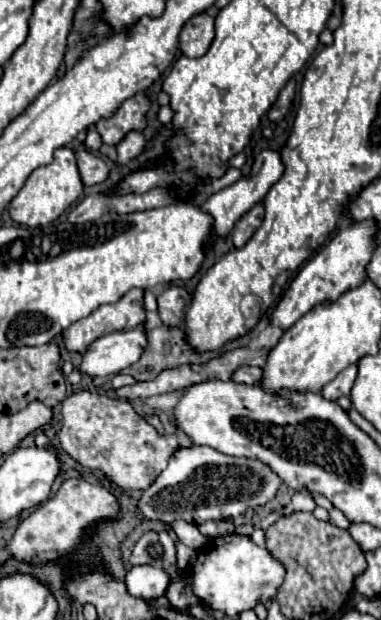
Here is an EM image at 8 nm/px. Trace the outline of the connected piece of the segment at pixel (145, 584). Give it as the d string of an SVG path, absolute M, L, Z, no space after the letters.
M132 566L124 578L126 588L132 596L138 598L158 598L166 594L170 584L170 574L164 568L154 566Z

